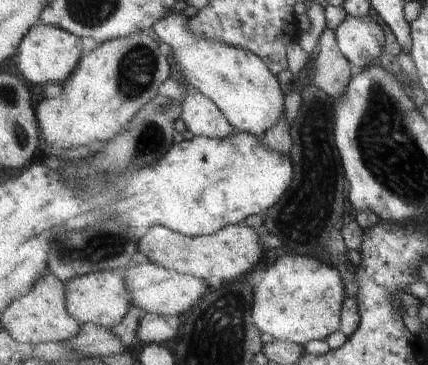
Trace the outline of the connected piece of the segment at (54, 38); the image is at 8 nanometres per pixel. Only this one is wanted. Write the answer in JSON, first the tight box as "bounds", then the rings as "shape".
{"bounds":[16,23,83,84],"shape":[[[41,23],[34,26],[23,39],[16,55],[16,66],[23,78],[33,84],[64,84],[79,66],[83,51],[83,40],[67,29]]]}

